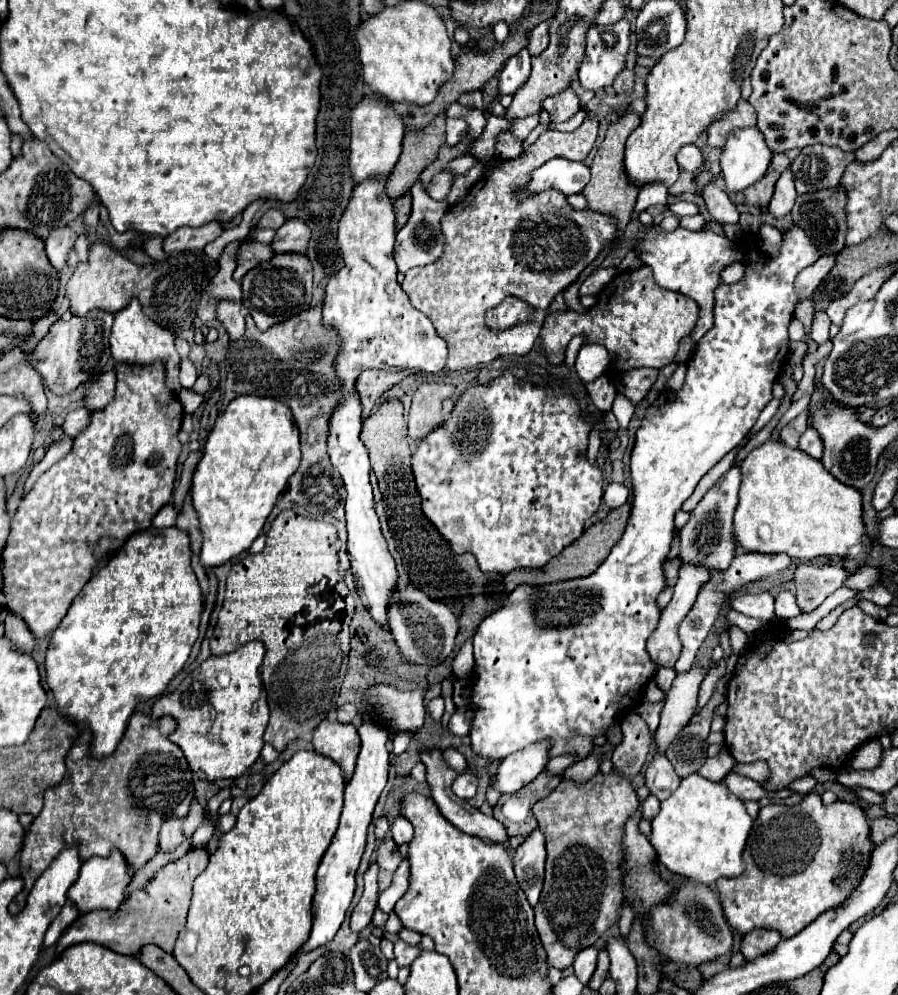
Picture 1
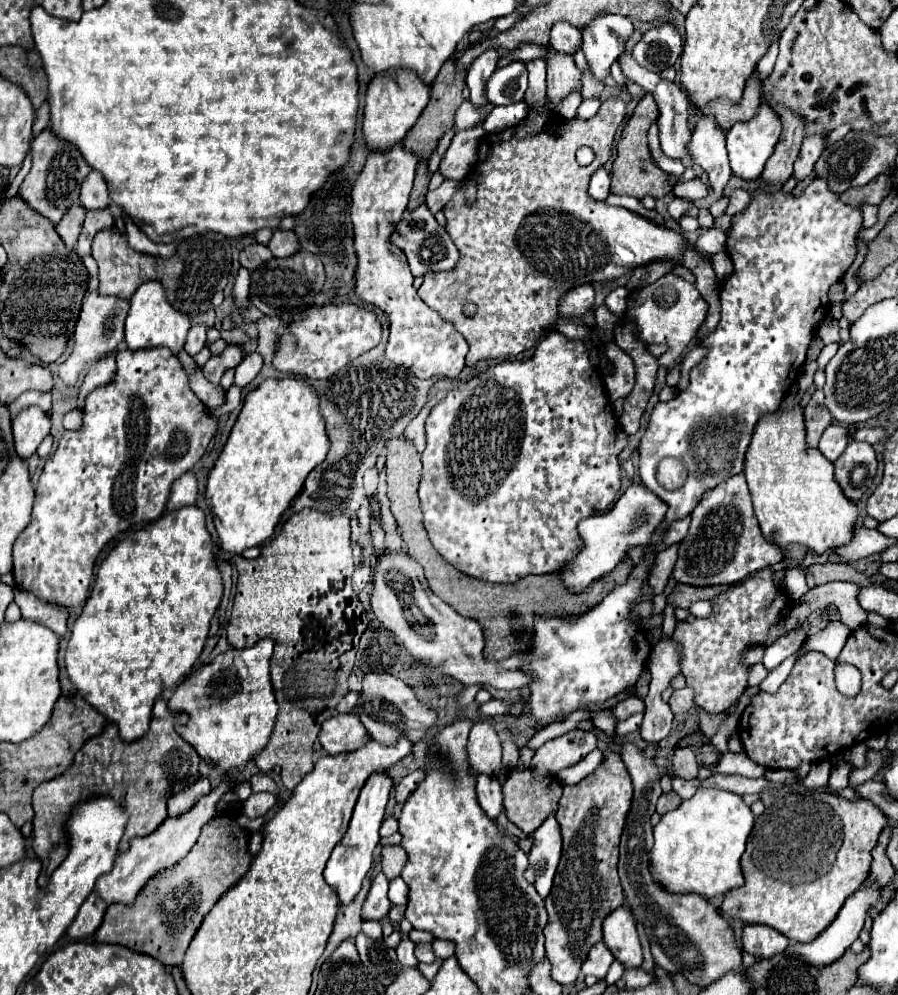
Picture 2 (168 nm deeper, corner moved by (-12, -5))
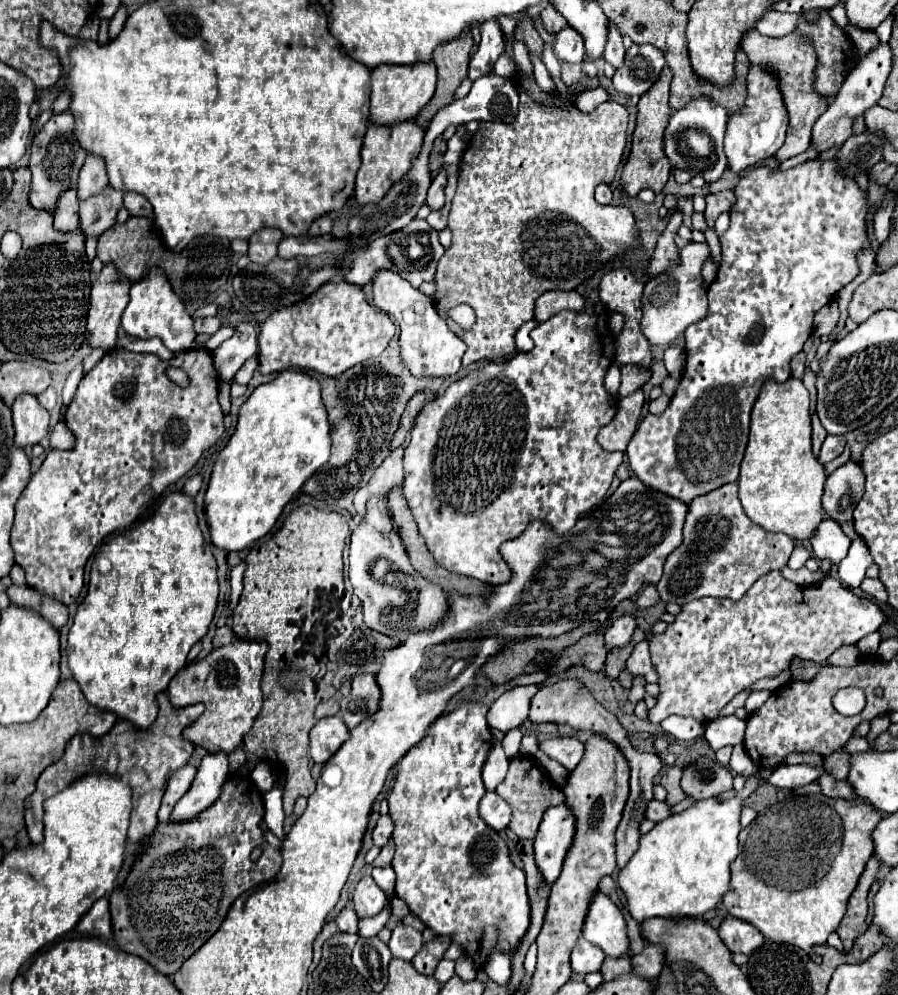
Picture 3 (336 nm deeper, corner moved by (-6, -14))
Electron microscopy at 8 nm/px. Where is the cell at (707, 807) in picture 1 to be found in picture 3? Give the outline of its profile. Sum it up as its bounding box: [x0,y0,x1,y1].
[618,777,766,922]

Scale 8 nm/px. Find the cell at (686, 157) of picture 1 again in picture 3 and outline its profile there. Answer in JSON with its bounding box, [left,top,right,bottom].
[604,24,626,68]

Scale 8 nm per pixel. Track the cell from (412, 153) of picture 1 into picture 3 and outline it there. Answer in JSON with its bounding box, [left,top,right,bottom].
[416,28,474,130]

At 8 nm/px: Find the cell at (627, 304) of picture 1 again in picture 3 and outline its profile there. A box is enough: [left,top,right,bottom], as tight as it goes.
[642,242,710,346]

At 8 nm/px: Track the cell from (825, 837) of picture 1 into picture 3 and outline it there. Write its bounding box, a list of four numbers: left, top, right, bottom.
[722,782,882,952]

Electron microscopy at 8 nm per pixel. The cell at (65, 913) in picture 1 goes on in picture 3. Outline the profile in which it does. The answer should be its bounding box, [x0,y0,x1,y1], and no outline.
[76,898,112,940]

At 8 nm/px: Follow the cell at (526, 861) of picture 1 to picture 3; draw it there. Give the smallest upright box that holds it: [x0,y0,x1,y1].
[534,804,574,886]

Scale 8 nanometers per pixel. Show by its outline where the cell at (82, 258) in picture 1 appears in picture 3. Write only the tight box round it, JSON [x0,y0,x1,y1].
[80,186,122,238]

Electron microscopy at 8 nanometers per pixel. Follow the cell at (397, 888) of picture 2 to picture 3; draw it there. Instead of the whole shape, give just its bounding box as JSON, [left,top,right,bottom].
[372,866,396,898]

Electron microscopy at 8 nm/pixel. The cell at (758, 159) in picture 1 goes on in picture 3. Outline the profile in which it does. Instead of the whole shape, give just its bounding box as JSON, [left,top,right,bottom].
[724,66,788,174]

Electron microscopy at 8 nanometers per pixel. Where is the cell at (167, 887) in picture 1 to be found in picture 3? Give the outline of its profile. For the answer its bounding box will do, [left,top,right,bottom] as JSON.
[110,778,282,976]

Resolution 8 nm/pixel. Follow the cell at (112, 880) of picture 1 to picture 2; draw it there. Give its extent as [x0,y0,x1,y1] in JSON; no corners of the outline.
[96,777,234,905]

